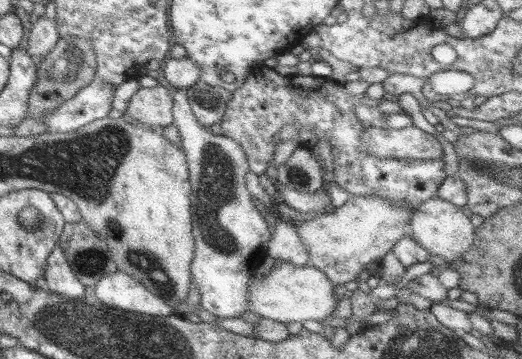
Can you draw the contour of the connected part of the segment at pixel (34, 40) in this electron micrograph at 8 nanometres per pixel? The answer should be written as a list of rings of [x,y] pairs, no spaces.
[[[38,16],[32,18],[31,24],[24,51],[34,61],[42,60],[52,50],[54,43],[60,39],[55,21]]]

